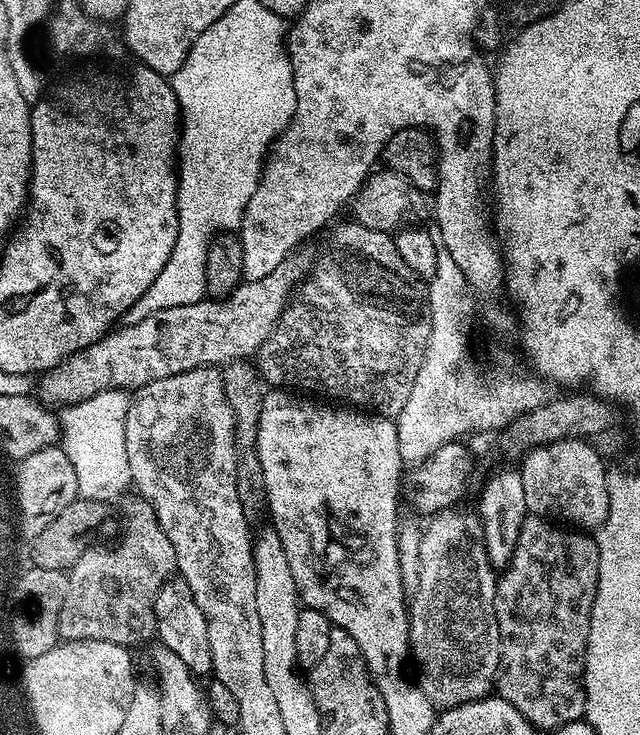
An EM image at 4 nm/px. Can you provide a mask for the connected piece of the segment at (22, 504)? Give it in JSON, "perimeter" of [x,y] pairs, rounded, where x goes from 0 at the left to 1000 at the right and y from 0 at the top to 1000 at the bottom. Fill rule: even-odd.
{"perimeter":[[[77,607],[66,612],[53,612],[41,623],[34,623],[25,635],[25,667],[22,661],[22,686],[28,693],[28,702],[38,706],[34,718],[58,727],[88,701],[97,698],[113,680],[120,679],[119,645],[109,623],[100,616],[98,608]]]}

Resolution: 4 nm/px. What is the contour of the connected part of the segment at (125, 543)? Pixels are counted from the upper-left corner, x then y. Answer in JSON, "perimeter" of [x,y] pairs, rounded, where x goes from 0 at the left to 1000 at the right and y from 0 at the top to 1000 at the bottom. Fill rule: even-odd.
{"perimeter":[[[200,672],[194,683],[194,725],[177,746],[139,743],[106,780],[103,819],[97,819],[94,863],[100,871],[158,871],[208,879],[244,859],[241,819],[247,803],[270,788],[275,755],[259,721],[241,699],[241,688],[217,672]]]}

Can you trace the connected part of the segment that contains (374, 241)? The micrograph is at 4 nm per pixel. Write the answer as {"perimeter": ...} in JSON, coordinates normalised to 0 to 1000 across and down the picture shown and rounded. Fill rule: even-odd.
{"perimeter":[[[555,302],[531,305],[520,313],[500,354],[497,348],[497,362],[489,363],[480,380],[467,388],[466,396],[452,407],[448,419],[434,433],[425,453],[409,465],[409,471],[398,482],[397,494],[411,521],[431,531],[467,531],[475,536],[508,533],[514,539],[508,539],[514,546],[536,547],[563,558],[580,558],[595,566],[617,569],[628,558],[628,552],[634,552],[634,541],[641,541],[641,531],[647,531],[647,514],[653,514],[653,503],[659,503],[659,487],[666,487],[666,476],[672,465],[675,429],[669,420],[664,382],[650,376],[647,367],[634,362],[634,356],[628,356],[628,346],[622,346],[619,328],[608,317],[578,313]]]}

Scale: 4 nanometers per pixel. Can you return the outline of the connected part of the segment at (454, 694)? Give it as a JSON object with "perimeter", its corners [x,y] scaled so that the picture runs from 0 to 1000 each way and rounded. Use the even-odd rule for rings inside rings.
{"perimeter":[[[694,691],[667,703],[669,714],[664,712],[656,725],[653,803],[641,816],[641,898],[647,905],[647,924],[659,944],[672,950],[675,962],[683,966],[716,962],[717,958],[761,948],[770,940],[781,905],[781,864],[772,835],[778,778],[759,754],[748,701],[742,695],[723,697],[720,691]]]}

